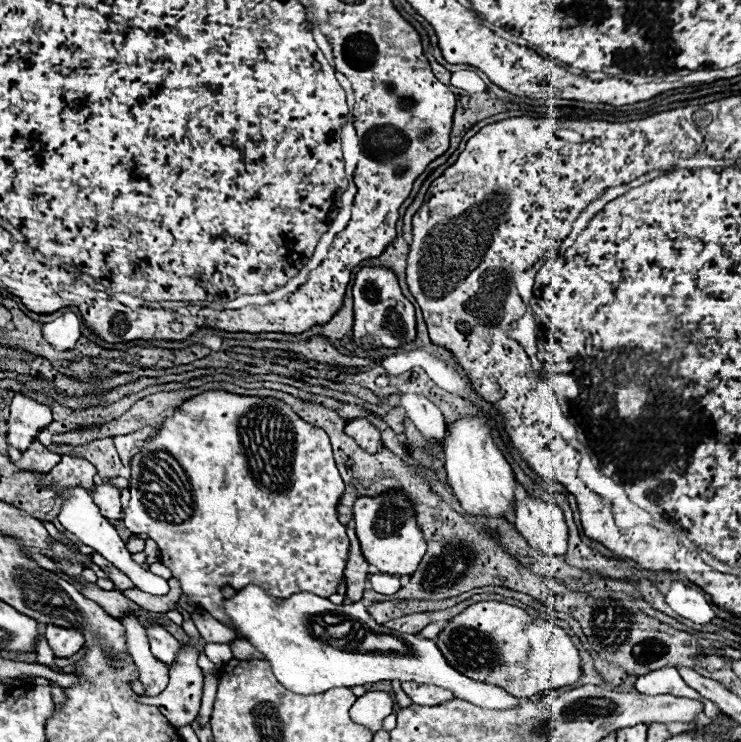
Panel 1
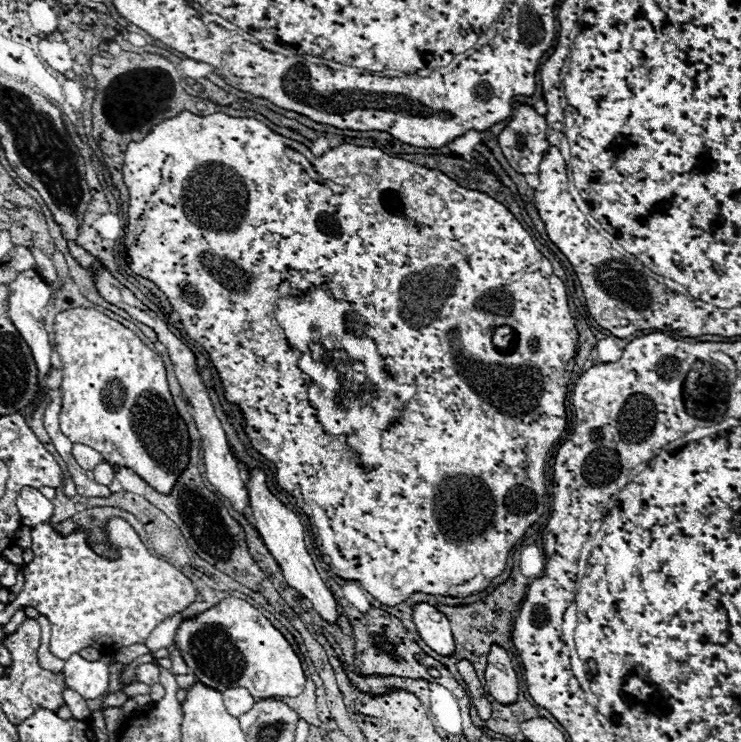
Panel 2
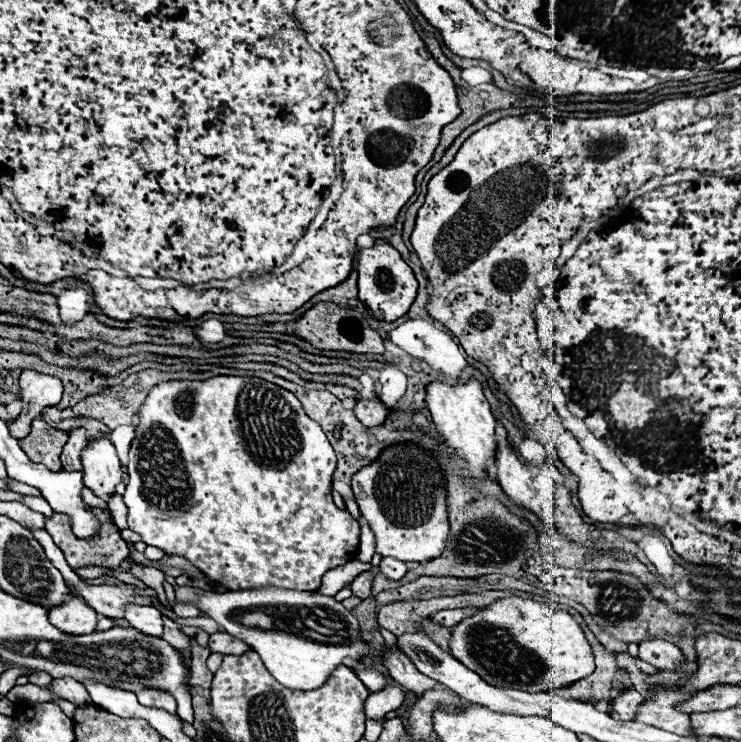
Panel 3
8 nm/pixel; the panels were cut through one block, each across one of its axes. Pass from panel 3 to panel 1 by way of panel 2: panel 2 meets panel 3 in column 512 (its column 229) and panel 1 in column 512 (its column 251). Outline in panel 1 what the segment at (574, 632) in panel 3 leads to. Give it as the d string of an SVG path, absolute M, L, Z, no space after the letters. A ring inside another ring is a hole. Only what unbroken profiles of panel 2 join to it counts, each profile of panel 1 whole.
M486 600L486 602L476 602L468 606L464 612L460 612L456 618L448 622L448 626L440 632L436 638L436 644L448 664L452 664L458 672L464 672L464 676L488 684L496 684L512 692L514 696L520 698L530 698L536 694L542 694L550 688L560 688L560 686L570 686L580 680L582 676L582 662L580 662L580 652L574 646L572 638L556 624L552 624L546 618L540 616L530 616L526 610L506 604L506 602L496 602L496 600Z

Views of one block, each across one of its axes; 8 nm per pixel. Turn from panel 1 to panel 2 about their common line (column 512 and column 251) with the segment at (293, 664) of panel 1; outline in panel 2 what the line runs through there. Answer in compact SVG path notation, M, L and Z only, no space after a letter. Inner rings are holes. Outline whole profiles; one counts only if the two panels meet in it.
M228 688L224 694L224 706L232 716L242 716L244 712L248 712L252 708L252 704L256 702L246 688Z

